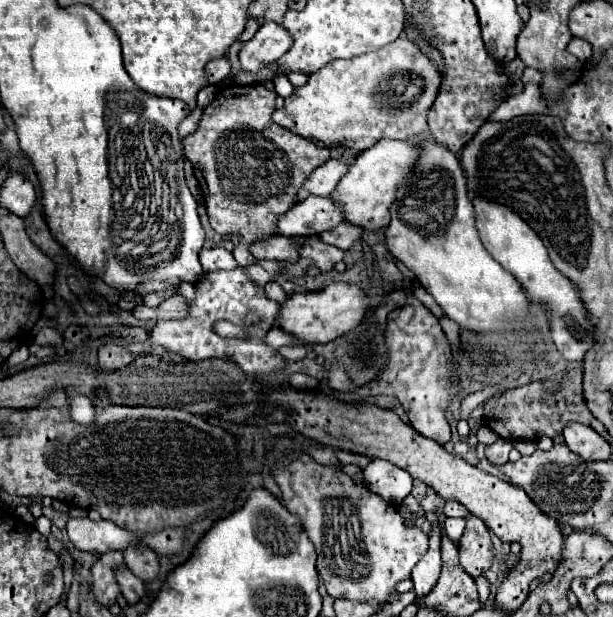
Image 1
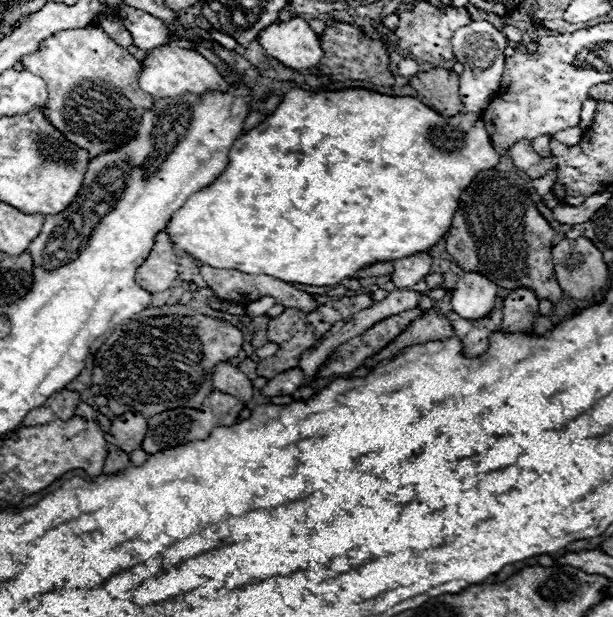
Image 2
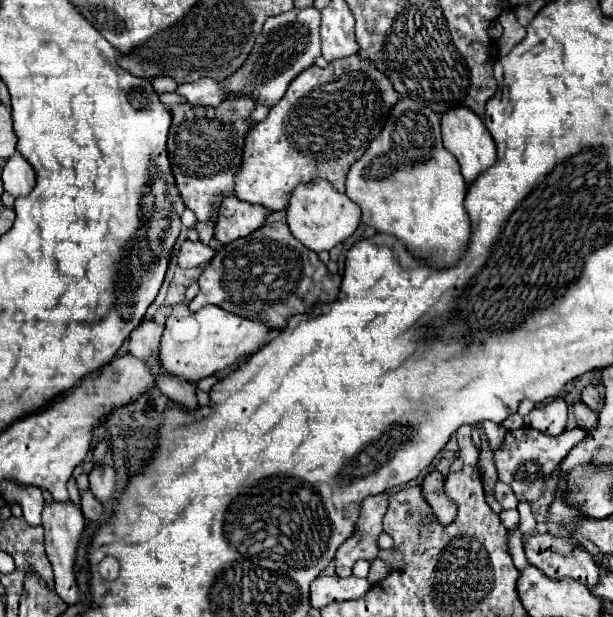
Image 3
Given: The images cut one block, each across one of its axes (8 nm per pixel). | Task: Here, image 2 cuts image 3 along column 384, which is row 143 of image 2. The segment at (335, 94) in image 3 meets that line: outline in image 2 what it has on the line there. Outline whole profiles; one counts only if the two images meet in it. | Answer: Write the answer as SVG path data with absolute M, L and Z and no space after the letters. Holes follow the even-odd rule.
M98 26L56 32L56 36L44 40L32 56L22 56L20 62L28 72L48 84L48 120L56 124L70 142L86 148L90 158L128 142L138 130L140 116L146 108L152 108L154 102L154 98L138 86L142 74L140 62Z

